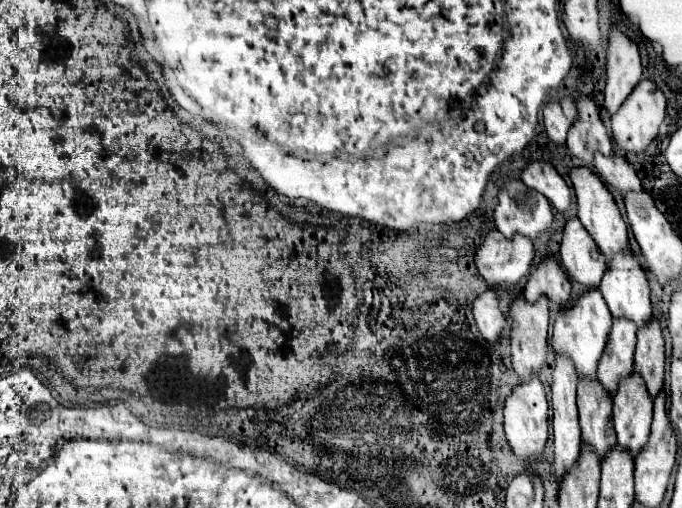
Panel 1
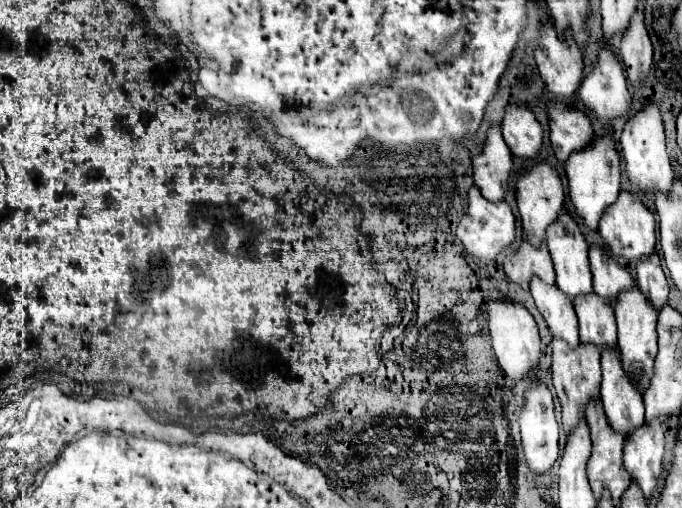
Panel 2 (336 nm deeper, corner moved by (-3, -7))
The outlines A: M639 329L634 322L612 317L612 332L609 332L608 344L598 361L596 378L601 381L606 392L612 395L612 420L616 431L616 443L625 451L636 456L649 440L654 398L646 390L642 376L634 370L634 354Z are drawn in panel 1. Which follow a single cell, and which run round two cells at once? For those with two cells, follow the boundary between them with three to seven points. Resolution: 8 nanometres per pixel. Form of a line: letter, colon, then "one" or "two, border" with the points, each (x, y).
A: two, border (634, 371), (619, 382), (614, 395)

